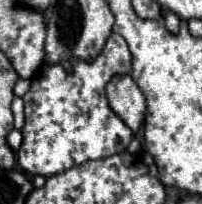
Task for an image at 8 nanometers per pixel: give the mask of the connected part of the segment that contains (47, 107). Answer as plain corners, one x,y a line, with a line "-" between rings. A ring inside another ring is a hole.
111,34
103,50
95,56
93,62
71,58
71,70
65,70
61,64
41,64
41,68
31,78
29,92
23,96
25,102
25,126
21,128
23,144
17,150
19,166
31,176
55,176
69,168
75,168
87,160
107,158
123,152
133,140
133,130
109,108
105,98
105,86
113,74
131,74
131,52
127,42
119,34

